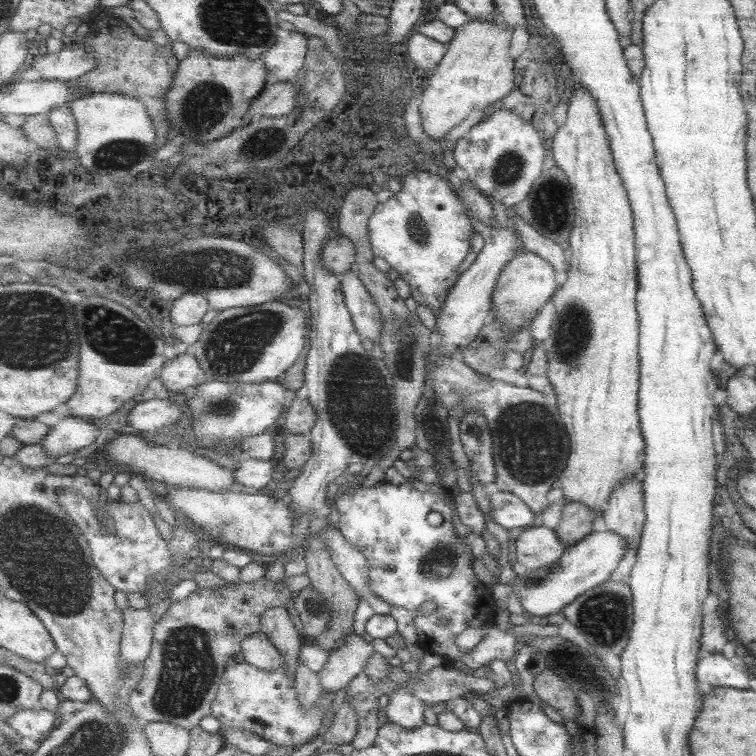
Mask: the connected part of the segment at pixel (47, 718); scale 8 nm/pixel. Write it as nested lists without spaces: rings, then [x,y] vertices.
[[[35,708],[35,710],[21,710],[15,716],[11,716],[9,726],[21,738],[31,738],[31,740],[35,740],[35,742],[41,744],[55,730],[55,720],[57,720],[55,712]]]

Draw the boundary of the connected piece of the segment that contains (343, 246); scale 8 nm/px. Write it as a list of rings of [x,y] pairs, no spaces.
[[[333,238],[327,242],[325,250],[323,250],[323,260],[325,266],[337,274],[343,276],[345,272],[349,272],[357,260],[357,244],[351,238]]]

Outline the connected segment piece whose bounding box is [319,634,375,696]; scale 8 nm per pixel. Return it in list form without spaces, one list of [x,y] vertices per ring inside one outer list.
[[[351,634],[339,650],[335,650],[327,666],[319,672],[319,680],[327,696],[333,696],[341,688],[347,688],[359,674],[367,670],[369,658],[373,658],[375,646],[367,636]]]

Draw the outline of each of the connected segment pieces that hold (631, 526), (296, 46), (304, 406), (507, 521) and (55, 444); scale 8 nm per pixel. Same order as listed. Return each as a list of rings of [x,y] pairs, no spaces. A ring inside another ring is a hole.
[[[627,478],[621,486],[617,486],[607,506],[601,514],[607,530],[621,536],[627,548],[637,550],[641,542],[641,530],[645,522],[643,514],[643,494],[641,494],[641,478]]]
[[[295,30],[289,34],[291,36],[287,40],[277,42],[263,56],[263,62],[267,64],[267,70],[269,70],[267,86],[279,84],[279,82],[295,82],[303,66],[307,64],[307,52],[309,52],[307,36]]]
[[[301,388],[281,420],[281,436],[309,436],[317,424],[317,412],[309,402],[309,390]]]
[[[511,492],[493,494],[491,506],[493,506],[493,522],[503,526],[505,530],[515,532],[529,530],[535,520],[535,512],[519,496]]]
[[[67,416],[57,426],[51,428],[51,432],[41,442],[47,456],[53,456],[55,460],[65,454],[75,454],[81,448],[91,446],[99,436],[99,428],[89,418],[71,418]]]

